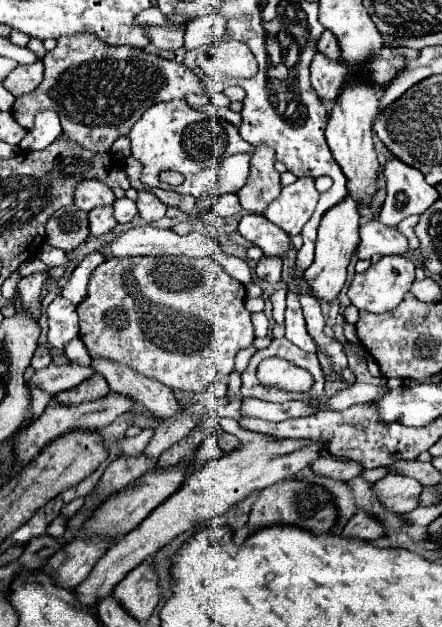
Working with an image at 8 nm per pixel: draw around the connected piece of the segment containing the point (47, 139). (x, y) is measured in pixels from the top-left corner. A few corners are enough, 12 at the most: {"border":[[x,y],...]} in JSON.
{"border":[[39,111],[19,143],[21,151],[41,151],[61,135],[55,111]]}

